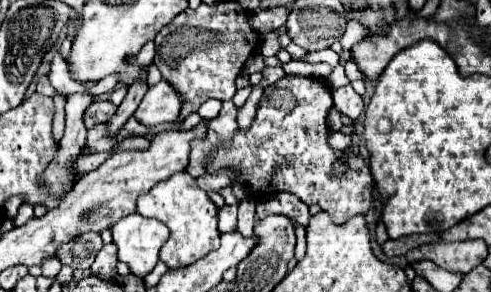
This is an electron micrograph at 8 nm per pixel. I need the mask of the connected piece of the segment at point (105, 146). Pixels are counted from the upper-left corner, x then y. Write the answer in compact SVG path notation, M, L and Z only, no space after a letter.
M97 124L89 130L87 134L87 146L91 148L91 152L99 152L99 150L109 150L113 144L117 142L117 136L111 136L107 130L107 124Z

